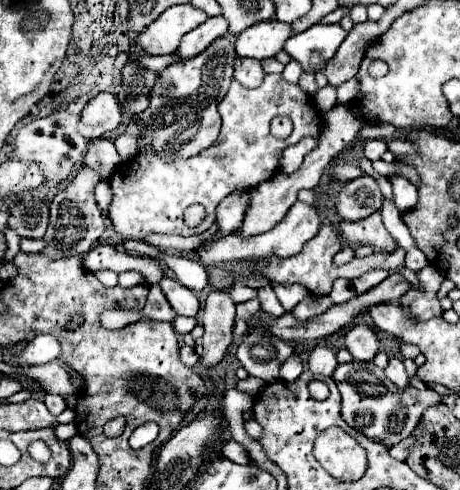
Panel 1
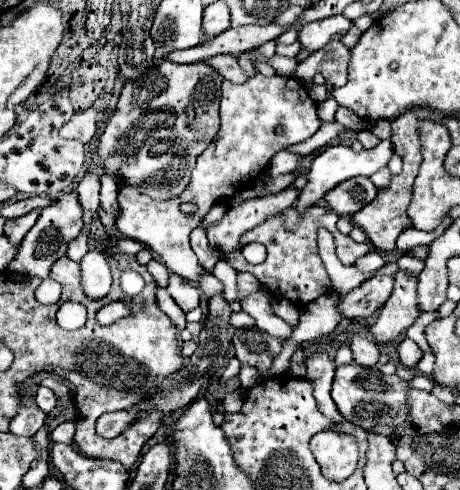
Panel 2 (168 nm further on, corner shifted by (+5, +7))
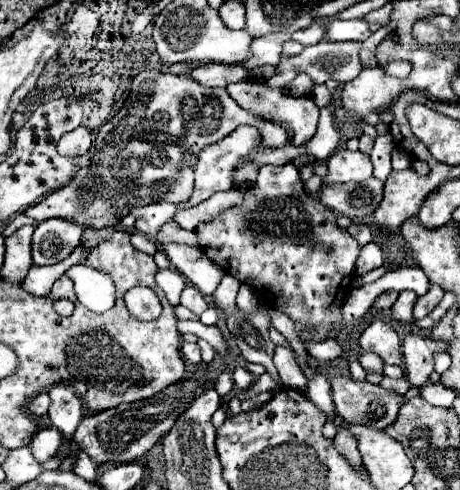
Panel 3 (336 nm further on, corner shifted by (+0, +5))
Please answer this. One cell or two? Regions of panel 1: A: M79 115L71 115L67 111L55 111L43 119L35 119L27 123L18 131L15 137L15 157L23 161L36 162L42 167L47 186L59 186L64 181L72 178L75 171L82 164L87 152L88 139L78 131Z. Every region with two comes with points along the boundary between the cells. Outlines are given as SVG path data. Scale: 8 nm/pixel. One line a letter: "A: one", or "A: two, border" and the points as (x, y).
A: one

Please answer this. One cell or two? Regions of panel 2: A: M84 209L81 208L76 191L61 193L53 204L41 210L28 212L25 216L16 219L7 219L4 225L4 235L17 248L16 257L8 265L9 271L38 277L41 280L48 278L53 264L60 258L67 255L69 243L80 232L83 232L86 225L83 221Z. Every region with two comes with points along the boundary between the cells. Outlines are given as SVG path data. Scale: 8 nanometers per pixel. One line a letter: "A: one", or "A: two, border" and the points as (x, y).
A: two, border (40, 210), (37, 219), (21, 239), (18, 248)

